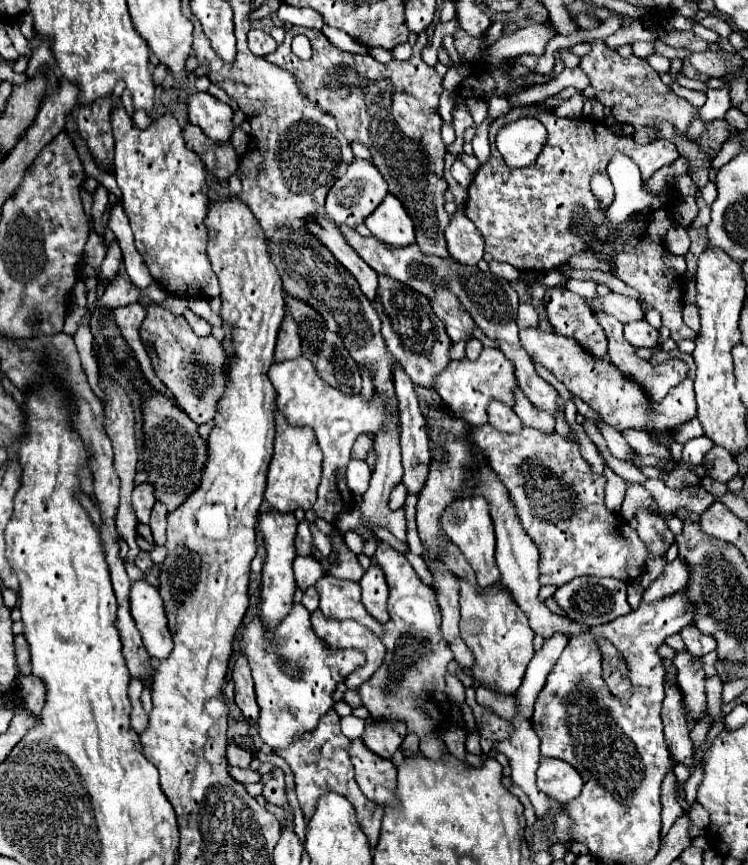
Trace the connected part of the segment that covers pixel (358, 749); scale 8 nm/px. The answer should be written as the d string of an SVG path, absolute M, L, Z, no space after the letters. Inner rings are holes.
M361 738L351 740L349 756L355 766L355 782L359 784L361 792L377 804L383 804L383 806L387 806L387 802L395 804L397 770L391 764L391 760L371 754L371 750L363 746Z

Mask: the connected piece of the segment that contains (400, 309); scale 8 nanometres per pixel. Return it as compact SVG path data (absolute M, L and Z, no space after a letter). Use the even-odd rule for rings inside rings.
M379 274L379 288L377 288L377 298L373 302L373 308L381 318L381 324L383 324L381 334L387 342L389 352L397 358L401 368L411 376L415 384L421 384L433 390L433 378L451 362L449 360L451 340L445 332L443 322L431 310L429 298L411 290L405 284L399 284Z

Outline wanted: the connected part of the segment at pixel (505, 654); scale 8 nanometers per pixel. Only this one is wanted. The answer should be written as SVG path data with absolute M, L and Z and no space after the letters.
M461 580L461 638L469 646L475 662L473 662L473 678L493 690L507 696L513 696L523 682L523 674L527 670L529 660L533 658L533 636L535 632L529 626L525 612L517 606L509 590L489 586L485 594L477 594L475 588Z

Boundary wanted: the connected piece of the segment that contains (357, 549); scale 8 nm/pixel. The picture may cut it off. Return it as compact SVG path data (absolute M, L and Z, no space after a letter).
M349 530L349 532L345 532L345 544L349 546L349 550L353 552L353 554L363 554L363 546L365 546L365 538L359 534L359 532L355 532L355 530Z

